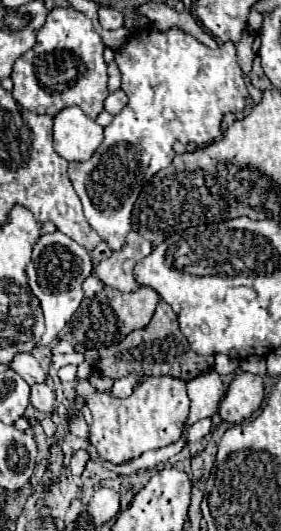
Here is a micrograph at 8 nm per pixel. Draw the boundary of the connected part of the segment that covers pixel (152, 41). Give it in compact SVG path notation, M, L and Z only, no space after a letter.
M171 26L169 30L141 30L115 52L115 62L121 72L121 90L129 94L129 102L105 128L105 140L99 150L87 162L69 164L69 178L75 186L79 184L79 198L91 226L109 244L109 248L119 250L127 232L131 230L131 210L143 184L153 174L171 164L175 156L175 140L183 144L193 142L197 146L221 140L223 116L227 112L243 112L249 100L249 92L235 58L233 42L225 42L217 50L211 50L177 26Z

